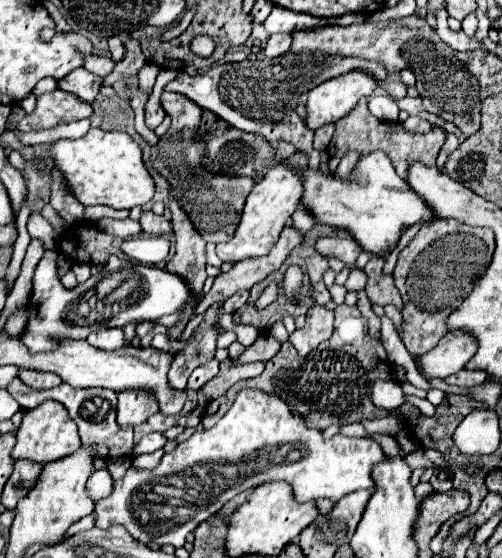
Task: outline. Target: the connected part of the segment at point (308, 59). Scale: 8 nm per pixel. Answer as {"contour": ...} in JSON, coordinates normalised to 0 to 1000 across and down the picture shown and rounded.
{"contour":[[[580,90],[552,104],[424,115],[420,122],[388,136],[361,129],[345,147],[329,154],[329,161],[373,172],[400,197],[416,197],[432,204],[464,229],[520,240],[536,258],[552,258],[556,251],[564,251],[564,254],[580,254],[608,276],[631,276],[620,262],[624,237],[608,226],[608,219],[588,201],[596,172],[635,154],[643,143],[683,136],[699,125],[723,125],[735,136],[747,136],[747,143],[787,179],[811,172],[811,158],[803,151],[771,145],[771,129],[759,115],[731,111],[723,104],[703,104],[703,100],[667,100],[667,97],[643,97],[643,93],[580,93]]]}

